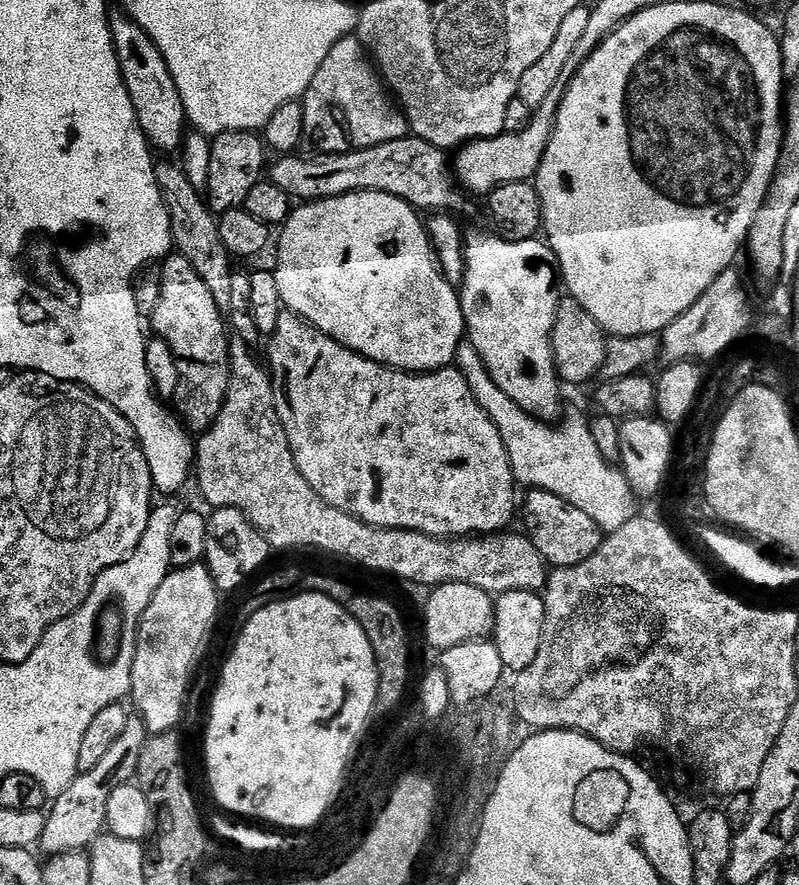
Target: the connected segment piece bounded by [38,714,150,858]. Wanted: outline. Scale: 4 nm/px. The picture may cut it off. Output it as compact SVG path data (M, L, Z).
M129 715L126 731L116 739L115 745L102 757L98 766L76 775L74 782L70 782L70 786L66 786L66 790L62 790L62 794L51 801L38 845L39 851L45 852L45 857L84 852L96 843L106 828L106 806L110 803L110 794L114 794L118 786L133 783L137 779L142 750L149 735L148 727L140 721L140 717Z

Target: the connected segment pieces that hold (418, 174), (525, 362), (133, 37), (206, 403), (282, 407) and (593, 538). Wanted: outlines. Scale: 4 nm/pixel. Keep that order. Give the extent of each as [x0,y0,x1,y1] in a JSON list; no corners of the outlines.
[[270,134,466,214],[458,232,562,422],[110,15,189,153],[152,254,230,434],[266,310,518,538],[522,488,605,568]]

